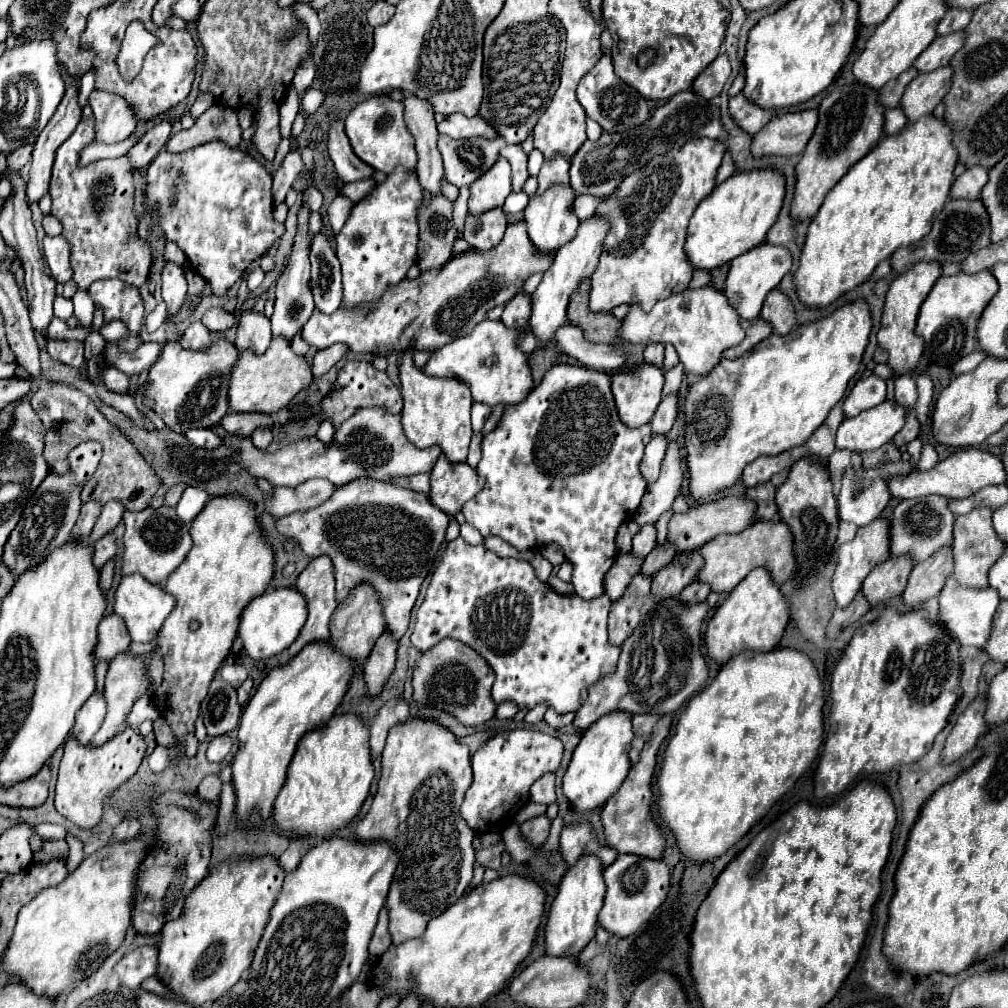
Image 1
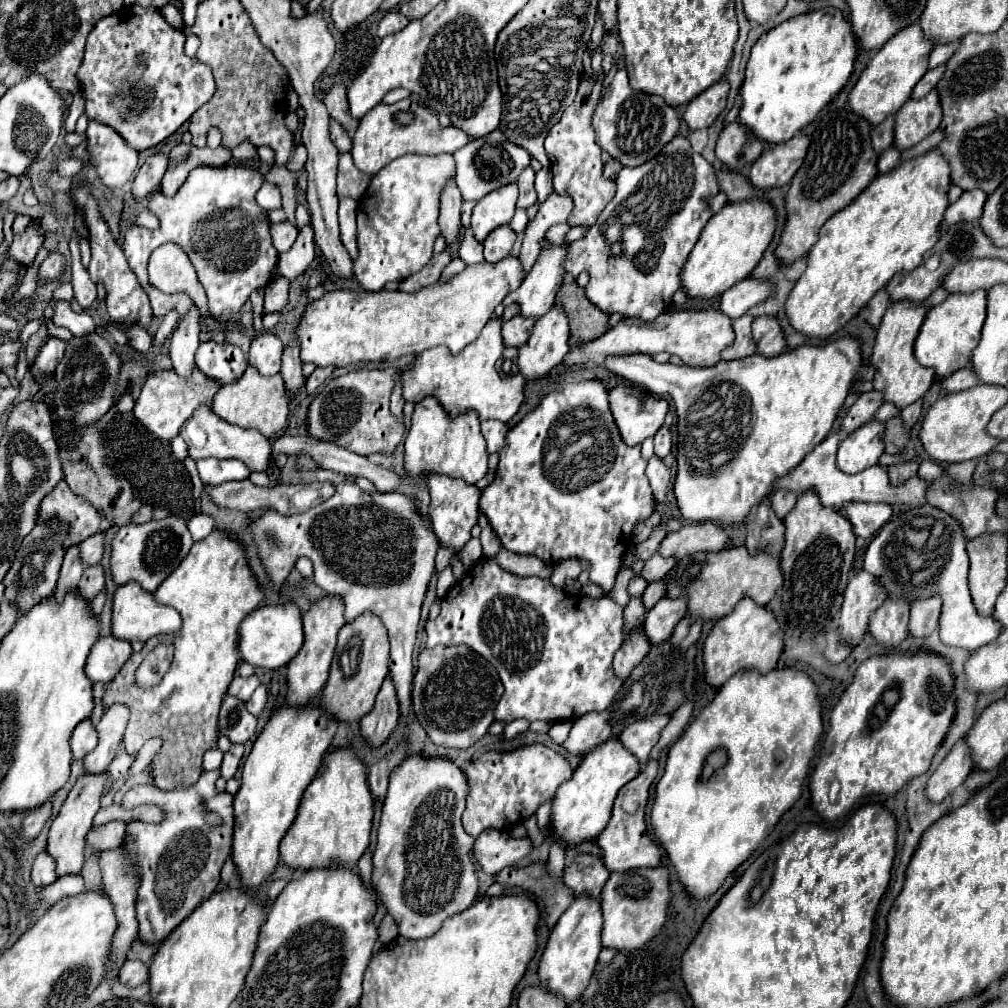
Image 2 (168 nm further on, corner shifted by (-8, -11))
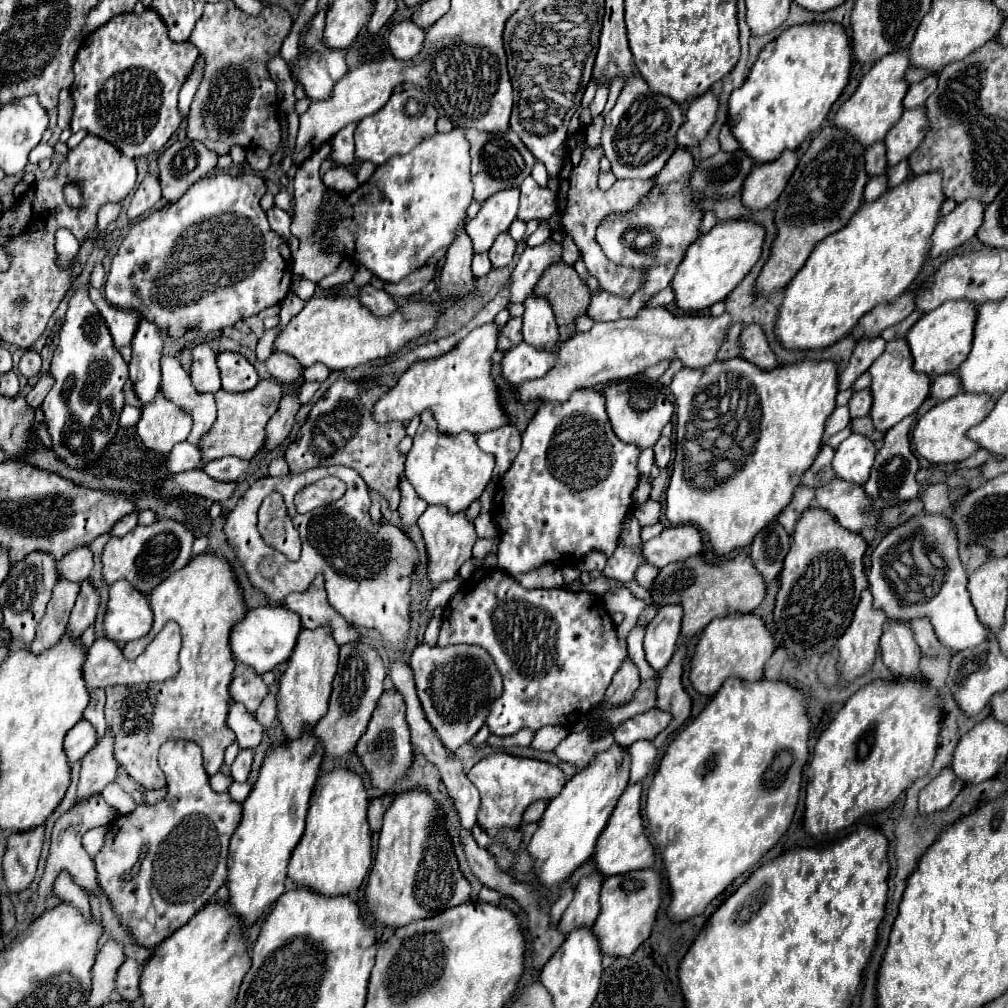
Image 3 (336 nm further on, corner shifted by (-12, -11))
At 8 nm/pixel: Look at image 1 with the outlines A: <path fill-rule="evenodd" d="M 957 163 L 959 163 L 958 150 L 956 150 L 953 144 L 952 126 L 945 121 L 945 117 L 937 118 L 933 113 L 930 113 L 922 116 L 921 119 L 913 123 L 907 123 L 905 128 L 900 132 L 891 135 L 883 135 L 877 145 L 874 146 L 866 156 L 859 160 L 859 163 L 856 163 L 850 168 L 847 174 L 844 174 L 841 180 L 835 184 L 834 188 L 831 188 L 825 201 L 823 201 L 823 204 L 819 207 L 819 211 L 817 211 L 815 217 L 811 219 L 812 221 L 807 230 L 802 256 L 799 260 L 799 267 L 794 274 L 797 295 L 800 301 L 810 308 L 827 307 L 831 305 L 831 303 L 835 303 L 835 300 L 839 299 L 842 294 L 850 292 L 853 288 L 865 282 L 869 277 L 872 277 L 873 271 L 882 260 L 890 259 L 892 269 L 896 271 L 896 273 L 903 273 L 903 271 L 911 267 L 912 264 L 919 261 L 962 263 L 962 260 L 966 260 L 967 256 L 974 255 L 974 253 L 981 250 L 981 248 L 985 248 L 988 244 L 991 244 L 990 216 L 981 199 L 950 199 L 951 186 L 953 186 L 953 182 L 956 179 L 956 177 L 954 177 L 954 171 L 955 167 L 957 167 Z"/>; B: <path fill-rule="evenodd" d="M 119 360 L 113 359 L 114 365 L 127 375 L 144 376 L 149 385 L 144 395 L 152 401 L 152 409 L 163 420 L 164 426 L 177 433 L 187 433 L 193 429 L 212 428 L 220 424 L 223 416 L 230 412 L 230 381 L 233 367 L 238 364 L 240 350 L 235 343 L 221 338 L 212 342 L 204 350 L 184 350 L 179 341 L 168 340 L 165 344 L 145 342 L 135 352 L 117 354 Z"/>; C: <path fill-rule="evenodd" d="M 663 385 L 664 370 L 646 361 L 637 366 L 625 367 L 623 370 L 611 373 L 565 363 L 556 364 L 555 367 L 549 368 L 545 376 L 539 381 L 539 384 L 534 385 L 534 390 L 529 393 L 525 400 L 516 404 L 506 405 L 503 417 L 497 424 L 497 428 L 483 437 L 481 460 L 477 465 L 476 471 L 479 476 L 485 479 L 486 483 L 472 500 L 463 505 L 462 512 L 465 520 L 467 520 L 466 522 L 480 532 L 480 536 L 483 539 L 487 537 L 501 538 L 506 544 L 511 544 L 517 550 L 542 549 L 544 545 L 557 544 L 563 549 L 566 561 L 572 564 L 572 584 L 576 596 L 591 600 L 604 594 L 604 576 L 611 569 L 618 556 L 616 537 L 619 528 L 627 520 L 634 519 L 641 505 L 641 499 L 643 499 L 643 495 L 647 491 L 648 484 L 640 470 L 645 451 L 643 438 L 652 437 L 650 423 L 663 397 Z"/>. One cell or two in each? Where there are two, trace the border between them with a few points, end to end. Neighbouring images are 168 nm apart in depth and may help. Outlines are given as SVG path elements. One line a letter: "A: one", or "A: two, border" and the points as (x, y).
A: two, border (950, 199), (933, 217), (931, 227), (925, 235), (917, 242), (900, 246), (890, 258)
B: two, border (163, 344), (159, 357), (144, 374)
C: two, border (611, 373), (610, 387), (618, 416), (631, 427), (649, 423)

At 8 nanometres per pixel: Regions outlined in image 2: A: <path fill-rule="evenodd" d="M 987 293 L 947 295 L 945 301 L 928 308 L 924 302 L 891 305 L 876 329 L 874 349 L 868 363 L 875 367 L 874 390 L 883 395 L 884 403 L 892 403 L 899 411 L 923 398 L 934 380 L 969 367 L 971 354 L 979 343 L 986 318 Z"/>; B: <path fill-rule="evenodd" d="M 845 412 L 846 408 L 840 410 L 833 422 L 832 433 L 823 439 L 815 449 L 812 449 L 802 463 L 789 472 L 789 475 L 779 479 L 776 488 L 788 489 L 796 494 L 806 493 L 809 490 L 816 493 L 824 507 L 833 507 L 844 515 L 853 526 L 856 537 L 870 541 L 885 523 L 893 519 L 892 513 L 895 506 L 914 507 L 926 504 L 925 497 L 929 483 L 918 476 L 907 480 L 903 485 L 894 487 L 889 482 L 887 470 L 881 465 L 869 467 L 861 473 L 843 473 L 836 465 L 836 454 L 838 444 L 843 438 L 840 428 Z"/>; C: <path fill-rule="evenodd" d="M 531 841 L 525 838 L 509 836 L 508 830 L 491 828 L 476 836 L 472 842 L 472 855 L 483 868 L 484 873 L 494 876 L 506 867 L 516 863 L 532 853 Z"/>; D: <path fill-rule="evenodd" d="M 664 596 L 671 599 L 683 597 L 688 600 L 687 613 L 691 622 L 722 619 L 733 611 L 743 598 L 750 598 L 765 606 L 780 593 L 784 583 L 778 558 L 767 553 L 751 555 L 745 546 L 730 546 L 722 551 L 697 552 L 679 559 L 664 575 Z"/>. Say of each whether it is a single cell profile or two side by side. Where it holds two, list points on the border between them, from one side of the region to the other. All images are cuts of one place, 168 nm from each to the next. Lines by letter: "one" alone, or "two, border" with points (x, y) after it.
A: two, border (928, 308), (914, 339), (914, 353), (916, 360), (920, 364), (930, 367), (937, 378)
B: two, border (893, 507), (889, 503), (851, 500), (846, 502), (839, 510)
C: one
D: one

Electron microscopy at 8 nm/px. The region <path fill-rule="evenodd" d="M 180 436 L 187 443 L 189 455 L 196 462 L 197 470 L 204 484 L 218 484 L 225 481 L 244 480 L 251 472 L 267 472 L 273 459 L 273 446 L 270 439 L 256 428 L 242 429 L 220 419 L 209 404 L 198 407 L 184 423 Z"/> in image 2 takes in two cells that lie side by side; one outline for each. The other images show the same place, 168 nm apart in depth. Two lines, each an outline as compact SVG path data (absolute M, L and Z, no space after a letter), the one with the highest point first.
M209 404L201 405L195 410L191 418L182 425L180 436L187 443L189 455L195 462L198 459L207 457L219 459L234 458L248 464L253 472L267 472L270 460L273 459L273 446L270 439L263 436L256 428L242 429L220 419L211 410Z
M207 457L198 459L197 470L204 484L218 484L225 481L244 480L249 478L252 470L248 464L234 458L219 459Z

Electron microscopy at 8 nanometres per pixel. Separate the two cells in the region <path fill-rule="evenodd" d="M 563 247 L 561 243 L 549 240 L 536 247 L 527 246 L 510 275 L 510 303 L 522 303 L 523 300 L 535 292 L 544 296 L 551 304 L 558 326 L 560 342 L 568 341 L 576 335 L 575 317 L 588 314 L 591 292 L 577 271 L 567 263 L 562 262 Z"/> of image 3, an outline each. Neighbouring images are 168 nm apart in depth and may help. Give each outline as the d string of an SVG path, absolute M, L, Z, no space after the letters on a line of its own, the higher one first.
M549 240L536 247L527 246L510 275L510 303L522 303L534 292L534 287L545 269L562 261L561 259L563 259L561 243Z
M558 261L558 263L545 269L545 272L539 278L539 282L534 287L536 295L544 296L551 304L561 343L576 335L575 317L579 317L583 313L588 314L592 291L589 290L589 287L585 285L583 279L577 274L577 271L571 265Z

